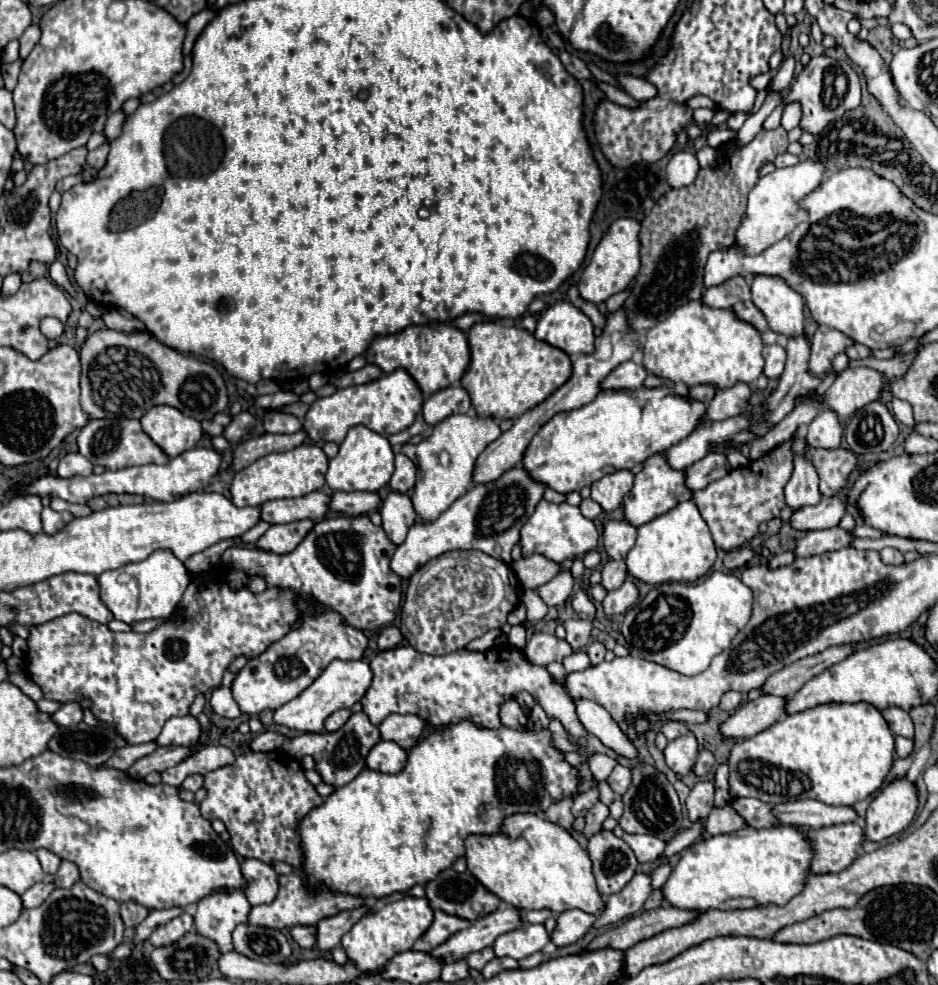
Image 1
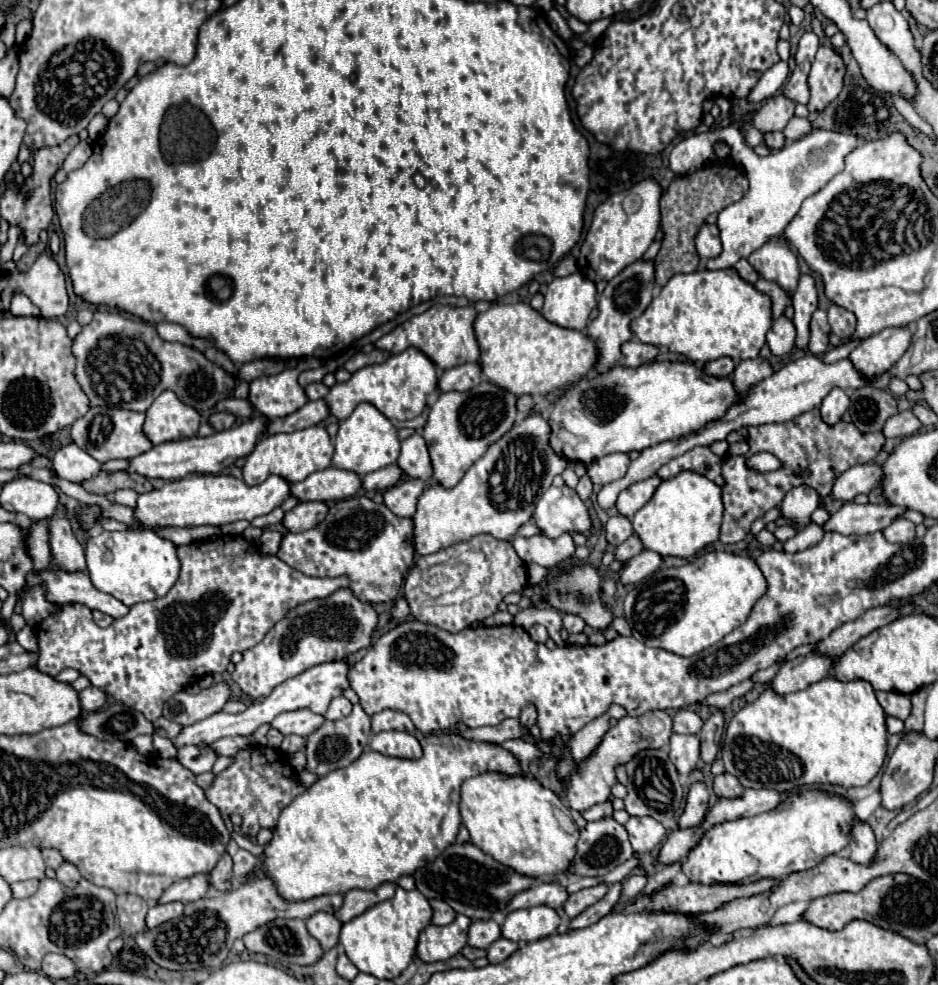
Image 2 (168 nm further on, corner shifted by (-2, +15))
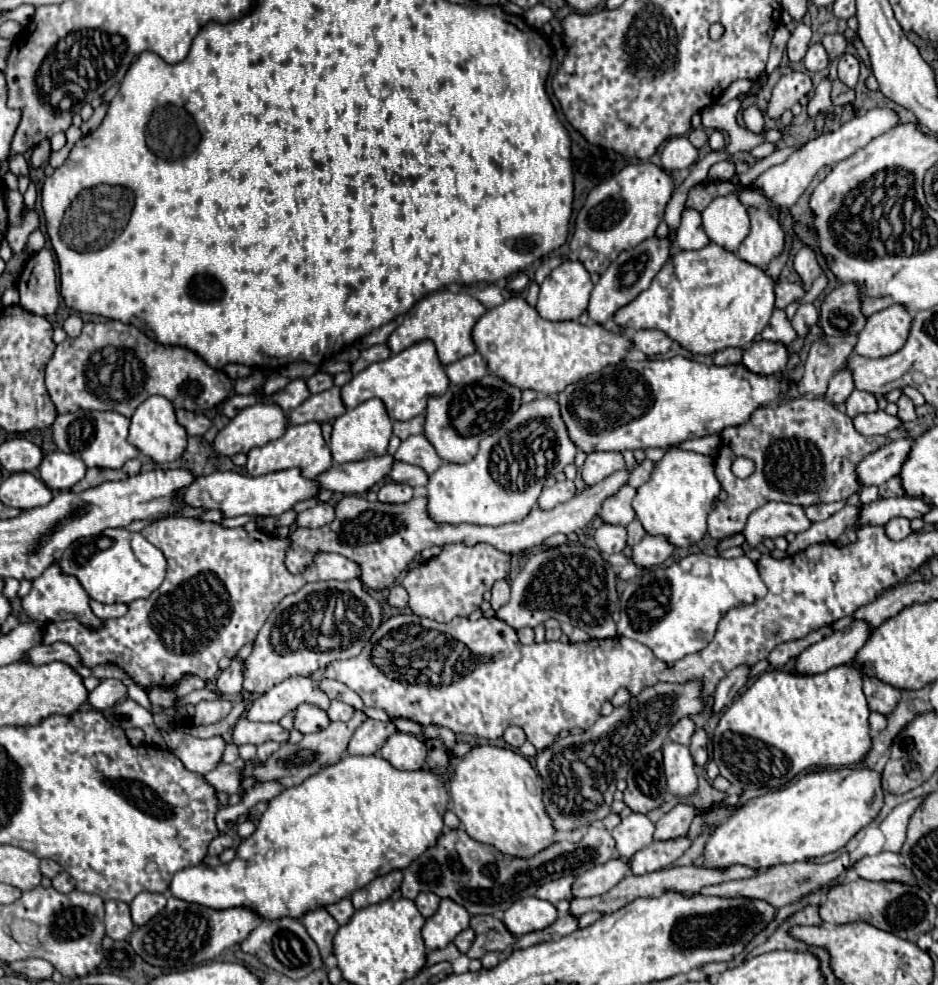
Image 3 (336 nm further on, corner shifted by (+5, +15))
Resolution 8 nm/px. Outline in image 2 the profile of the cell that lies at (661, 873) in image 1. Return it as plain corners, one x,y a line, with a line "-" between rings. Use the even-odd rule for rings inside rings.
644,873
630,875
630,877
624,881
624,893
622,893
622,897
620,897
620,903
624,903
624,901
636,897
636,895
644,889
646,883
648,883
648,877
646,877

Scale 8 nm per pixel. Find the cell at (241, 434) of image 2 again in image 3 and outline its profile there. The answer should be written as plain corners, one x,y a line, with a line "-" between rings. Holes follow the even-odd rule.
257,403
253,407
245,407
243,411
237,413
237,417
233,417
229,421
229,425
225,429
221,429
215,437
215,453
217,455
227,455
233,457
235,453
247,453
253,447
261,447
273,439
279,439
285,429
289,425
287,413
279,407
279,405
267,405
267,403

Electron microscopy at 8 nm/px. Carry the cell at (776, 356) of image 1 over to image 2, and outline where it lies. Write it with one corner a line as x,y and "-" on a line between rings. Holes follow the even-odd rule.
782,315
780,319
774,321
772,329
768,331
766,343
768,343
770,351
772,351
772,355
782,357
782,355
788,355
792,351
794,337
796,337
796,329
794,329
792,321

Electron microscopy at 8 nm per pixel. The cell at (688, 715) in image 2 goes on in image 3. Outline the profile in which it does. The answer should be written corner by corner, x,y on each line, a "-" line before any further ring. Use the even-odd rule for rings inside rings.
685,717
669,731
669,739
675,743
681,743
681,745
689,745
693,733
695,733
695,723
689,717

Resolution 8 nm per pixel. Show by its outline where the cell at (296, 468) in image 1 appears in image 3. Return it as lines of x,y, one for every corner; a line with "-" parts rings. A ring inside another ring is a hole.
315,421
303,423
303,425
289,425
289,429
285,431
283,437
269,441
263,447
253,447
247,453
247,471
251,477
259,477
265,473
275,473
275,471
283,471
283,469
291,469
291,467
301,467
305,477
315,479
321,473
325,473
331,465
333,465
331,451
321,435
321,425

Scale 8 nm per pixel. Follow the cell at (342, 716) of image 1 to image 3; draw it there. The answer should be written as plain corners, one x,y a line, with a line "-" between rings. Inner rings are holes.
331,701
331,707
327,709
329,713
329,719
331,721
349,721
355,713
355,709
347,703
341,703
341,701

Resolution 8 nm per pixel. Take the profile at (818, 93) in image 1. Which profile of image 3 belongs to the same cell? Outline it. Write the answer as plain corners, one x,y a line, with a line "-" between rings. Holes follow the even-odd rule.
813,43
813,45
809,45
803,63
805,63
807,71
817,73
817,71
827,69
827,65
829,65
829,55
827,55
827,51
825,51
825,47
823,47
821,43

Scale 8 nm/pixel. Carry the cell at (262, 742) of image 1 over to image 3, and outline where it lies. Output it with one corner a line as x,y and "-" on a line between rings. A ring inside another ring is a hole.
301,703
297,707
297,717
295,717
295,729
299,729
301,733
315,733
325,729
331,723
331,719
327,717
327,711
311,705
311,703

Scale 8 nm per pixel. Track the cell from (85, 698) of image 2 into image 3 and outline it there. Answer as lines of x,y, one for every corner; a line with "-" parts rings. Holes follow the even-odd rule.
103,679
101,685
89,693
89,705
103,711
113,707
117,701
127,697
127,687
119,679

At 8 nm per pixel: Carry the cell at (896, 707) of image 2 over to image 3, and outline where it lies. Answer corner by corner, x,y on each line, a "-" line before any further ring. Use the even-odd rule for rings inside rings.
863,677
863,693
867,697
869,711
877,711
881,715
889,715
901,697
897,687
875,677

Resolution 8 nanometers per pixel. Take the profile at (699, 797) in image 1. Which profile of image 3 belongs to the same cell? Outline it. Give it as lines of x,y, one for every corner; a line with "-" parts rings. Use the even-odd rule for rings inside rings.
679,803
675,805
669,813
665,813
657,823
655,823
655,841
669,841
687,835
691,821
695,817
695,809
691,805

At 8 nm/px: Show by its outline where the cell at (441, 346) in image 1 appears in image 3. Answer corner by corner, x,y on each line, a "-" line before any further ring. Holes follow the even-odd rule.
437,291
433,295
423,297
419,303
413,305
413,309
405,315
405,319
401,321
401,325
393,331
393,335
389,337
387,345
391,349
391,353
401,353
403,349
411,347
413,343
431,339
437,347
437,355
441,359
443,365
449,365
461,357
467,357
471,353
475,353
475,343
471,337
473,325
477,323
477,319
487,311
487,307
471,297
469,293
453,293
453,291

